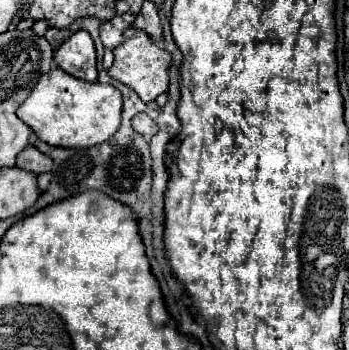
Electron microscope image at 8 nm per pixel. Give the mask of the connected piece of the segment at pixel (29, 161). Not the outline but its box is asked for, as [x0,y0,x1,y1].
[16,145,52,173]

